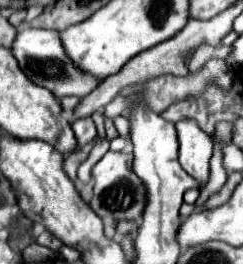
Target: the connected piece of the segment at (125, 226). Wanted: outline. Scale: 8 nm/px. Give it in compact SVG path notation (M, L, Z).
M118 221L114 239L116 242L120 243L125 234L134 234L136 231L137 224L135 224L135 221Z

